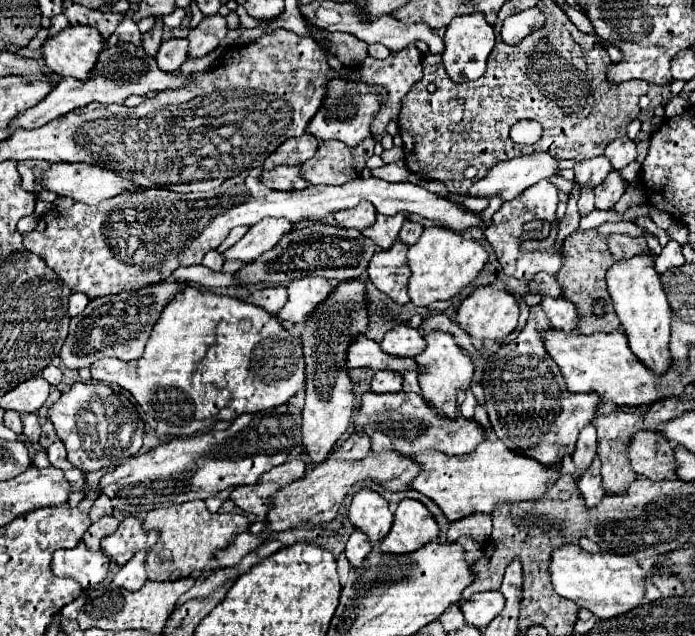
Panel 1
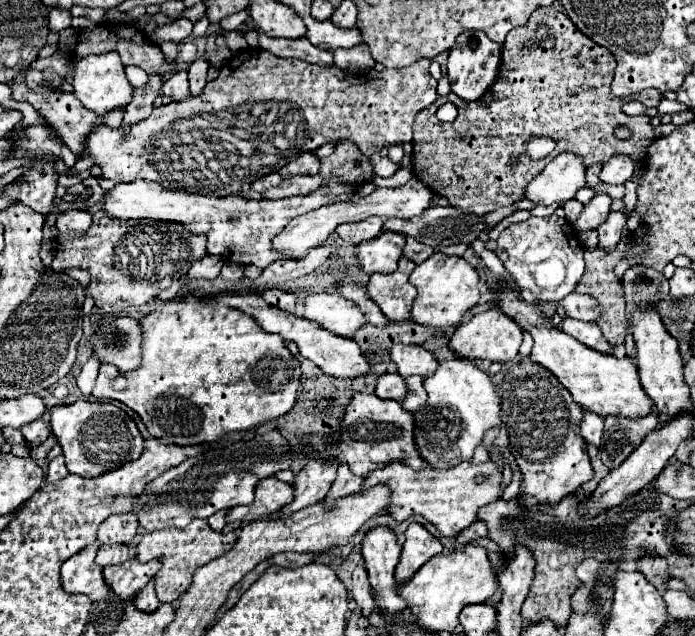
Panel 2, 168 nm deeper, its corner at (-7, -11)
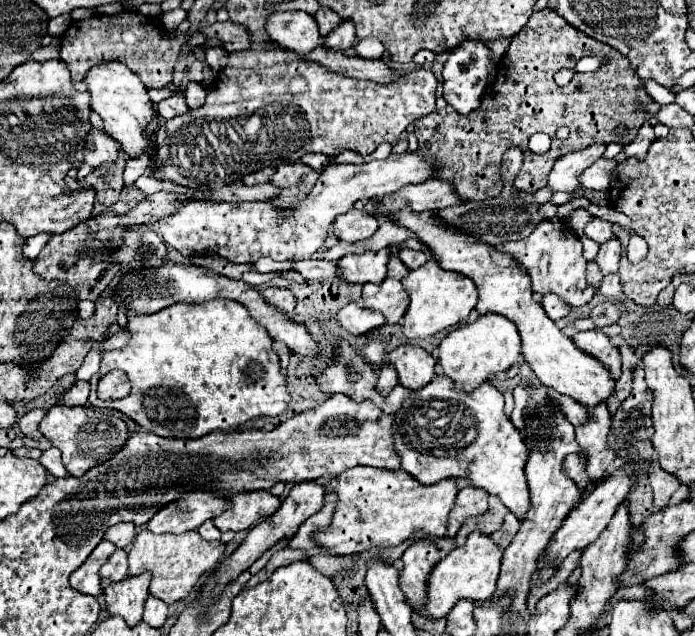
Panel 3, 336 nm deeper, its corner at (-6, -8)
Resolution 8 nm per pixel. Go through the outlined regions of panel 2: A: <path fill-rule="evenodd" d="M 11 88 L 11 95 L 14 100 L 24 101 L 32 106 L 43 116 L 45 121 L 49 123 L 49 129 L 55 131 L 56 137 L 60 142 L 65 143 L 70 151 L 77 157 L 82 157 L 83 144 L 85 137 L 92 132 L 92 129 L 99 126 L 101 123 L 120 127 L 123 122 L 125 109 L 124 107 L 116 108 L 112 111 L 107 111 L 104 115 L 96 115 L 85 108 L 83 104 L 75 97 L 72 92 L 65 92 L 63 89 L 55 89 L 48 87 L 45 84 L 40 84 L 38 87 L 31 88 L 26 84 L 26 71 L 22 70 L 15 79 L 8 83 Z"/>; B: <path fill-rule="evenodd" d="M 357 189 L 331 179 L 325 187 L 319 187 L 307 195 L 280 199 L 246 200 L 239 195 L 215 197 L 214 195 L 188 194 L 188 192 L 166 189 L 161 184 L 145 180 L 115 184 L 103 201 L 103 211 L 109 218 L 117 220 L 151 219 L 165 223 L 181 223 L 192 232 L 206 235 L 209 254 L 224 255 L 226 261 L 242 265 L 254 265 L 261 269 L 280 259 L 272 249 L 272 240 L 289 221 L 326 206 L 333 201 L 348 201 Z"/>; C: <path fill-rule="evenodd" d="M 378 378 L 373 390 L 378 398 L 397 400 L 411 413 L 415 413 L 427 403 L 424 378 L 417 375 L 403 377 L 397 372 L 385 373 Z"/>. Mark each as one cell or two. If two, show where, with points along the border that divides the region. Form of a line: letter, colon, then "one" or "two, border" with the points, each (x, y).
A: one
B: one
C: two, border (404, 377), (406, 393), (402, 403)

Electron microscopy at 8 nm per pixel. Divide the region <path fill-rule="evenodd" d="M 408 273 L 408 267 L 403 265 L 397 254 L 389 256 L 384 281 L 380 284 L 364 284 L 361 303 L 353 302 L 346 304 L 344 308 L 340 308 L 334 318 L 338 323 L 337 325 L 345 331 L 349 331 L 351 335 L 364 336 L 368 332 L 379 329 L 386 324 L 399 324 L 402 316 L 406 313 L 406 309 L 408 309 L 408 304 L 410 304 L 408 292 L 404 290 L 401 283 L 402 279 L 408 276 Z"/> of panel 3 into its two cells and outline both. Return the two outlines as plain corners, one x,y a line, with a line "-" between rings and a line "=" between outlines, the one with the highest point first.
397,254
389,256
384,281
380,284
364,284
362,306
382,313
387,324
399,324
410,304
408,292
401,283
408,273
408,267
403,265
=
362,303
346,304
344,308
338,310
334,320
337,325
351,335
364,336
375,329
386,325
385,317
382,313
373,309
367,309

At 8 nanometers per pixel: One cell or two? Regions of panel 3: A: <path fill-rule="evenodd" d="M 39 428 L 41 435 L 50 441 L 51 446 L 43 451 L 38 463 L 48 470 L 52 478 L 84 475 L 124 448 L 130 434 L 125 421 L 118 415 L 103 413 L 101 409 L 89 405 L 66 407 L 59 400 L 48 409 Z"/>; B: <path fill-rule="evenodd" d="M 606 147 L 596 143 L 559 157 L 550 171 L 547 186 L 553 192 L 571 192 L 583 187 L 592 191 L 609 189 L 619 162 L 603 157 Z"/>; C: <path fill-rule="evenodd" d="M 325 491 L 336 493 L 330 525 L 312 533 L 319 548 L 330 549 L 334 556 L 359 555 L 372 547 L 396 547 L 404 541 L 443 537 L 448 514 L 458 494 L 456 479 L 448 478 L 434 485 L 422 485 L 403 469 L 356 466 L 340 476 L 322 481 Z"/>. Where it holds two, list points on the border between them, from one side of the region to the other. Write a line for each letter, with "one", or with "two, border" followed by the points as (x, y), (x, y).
A: two, border (51, 446), (55, 446), (61, 452), (63, 467), (69, 474)
B: two, border (602, 156), (578, 177), (578, 185), (580, 187)
C: one

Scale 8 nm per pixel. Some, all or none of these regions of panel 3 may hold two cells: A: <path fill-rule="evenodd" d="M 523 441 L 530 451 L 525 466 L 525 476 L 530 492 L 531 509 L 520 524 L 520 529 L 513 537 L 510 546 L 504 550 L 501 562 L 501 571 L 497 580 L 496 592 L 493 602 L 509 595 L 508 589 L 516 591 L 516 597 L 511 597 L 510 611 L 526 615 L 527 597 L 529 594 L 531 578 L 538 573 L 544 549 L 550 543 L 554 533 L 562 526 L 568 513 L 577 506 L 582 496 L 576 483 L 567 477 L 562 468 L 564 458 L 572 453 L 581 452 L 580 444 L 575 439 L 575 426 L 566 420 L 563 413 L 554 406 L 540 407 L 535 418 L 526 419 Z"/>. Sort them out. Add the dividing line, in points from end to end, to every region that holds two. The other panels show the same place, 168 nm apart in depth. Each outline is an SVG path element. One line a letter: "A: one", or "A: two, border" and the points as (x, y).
A: one

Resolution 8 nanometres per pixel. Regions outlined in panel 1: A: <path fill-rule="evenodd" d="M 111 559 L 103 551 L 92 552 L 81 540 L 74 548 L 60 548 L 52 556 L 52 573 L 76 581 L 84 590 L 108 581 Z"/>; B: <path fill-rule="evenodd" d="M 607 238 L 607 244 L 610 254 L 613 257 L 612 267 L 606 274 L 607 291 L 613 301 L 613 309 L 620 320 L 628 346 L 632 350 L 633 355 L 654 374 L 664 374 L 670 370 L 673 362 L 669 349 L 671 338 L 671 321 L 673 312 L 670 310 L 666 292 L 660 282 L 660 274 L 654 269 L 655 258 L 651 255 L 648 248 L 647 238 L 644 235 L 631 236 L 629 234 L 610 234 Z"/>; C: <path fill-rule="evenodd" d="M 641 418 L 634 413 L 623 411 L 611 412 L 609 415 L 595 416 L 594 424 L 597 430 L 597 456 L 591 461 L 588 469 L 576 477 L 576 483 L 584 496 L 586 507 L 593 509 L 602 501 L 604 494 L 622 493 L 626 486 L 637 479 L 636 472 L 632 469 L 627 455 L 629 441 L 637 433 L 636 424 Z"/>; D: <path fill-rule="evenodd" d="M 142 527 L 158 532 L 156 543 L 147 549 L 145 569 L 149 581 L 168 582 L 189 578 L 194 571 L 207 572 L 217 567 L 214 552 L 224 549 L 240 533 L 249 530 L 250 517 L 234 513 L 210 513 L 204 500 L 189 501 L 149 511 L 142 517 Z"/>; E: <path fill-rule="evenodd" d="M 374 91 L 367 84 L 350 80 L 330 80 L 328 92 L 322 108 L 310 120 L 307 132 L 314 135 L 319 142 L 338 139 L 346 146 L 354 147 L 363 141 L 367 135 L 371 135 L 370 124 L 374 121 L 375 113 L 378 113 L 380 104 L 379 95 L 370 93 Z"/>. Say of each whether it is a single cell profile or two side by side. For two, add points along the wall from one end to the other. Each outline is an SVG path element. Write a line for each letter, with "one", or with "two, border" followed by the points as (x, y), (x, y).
A: one
B: two, border (650, 254), (640, 254), (626, 260), (613, 262)
C: two, border (598, 456), (601, 482), (606, 492)
D: one
E: one

